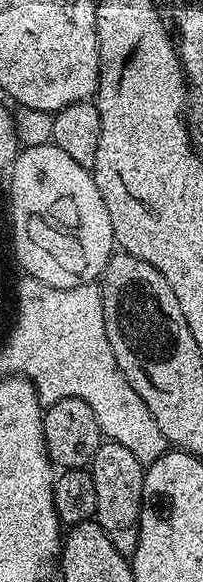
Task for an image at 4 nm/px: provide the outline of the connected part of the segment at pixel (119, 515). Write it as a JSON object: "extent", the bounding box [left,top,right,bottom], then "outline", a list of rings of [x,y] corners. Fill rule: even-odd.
{"extent":[89,441,145,559],"outline":[[[100,441],[89,467],[93,488],[97,488],[97,508],[94,521],[109,536],[109,541],[121,556],[134,559],[139,543],[139,513],[143,507],[143,476],[145,468],[120,442]]]}

